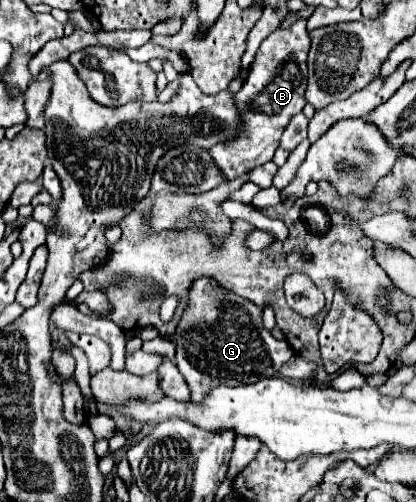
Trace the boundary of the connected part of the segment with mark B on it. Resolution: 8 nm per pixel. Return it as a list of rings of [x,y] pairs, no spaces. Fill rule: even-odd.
[[[299,18],[289,28],[277,28],[259,46],[251,74],[243,88],[235,94],[237,108],[243,118],[245,134],[241,138],[217,144],[209,150],[215,164],[227,176],[227,180],[239,178],[241,174],[269,162],[279,148],[279,140],[289,120],[303,110],[307,104],[307,50],[311,46],[309,34],[305,30],[305,18]]]

